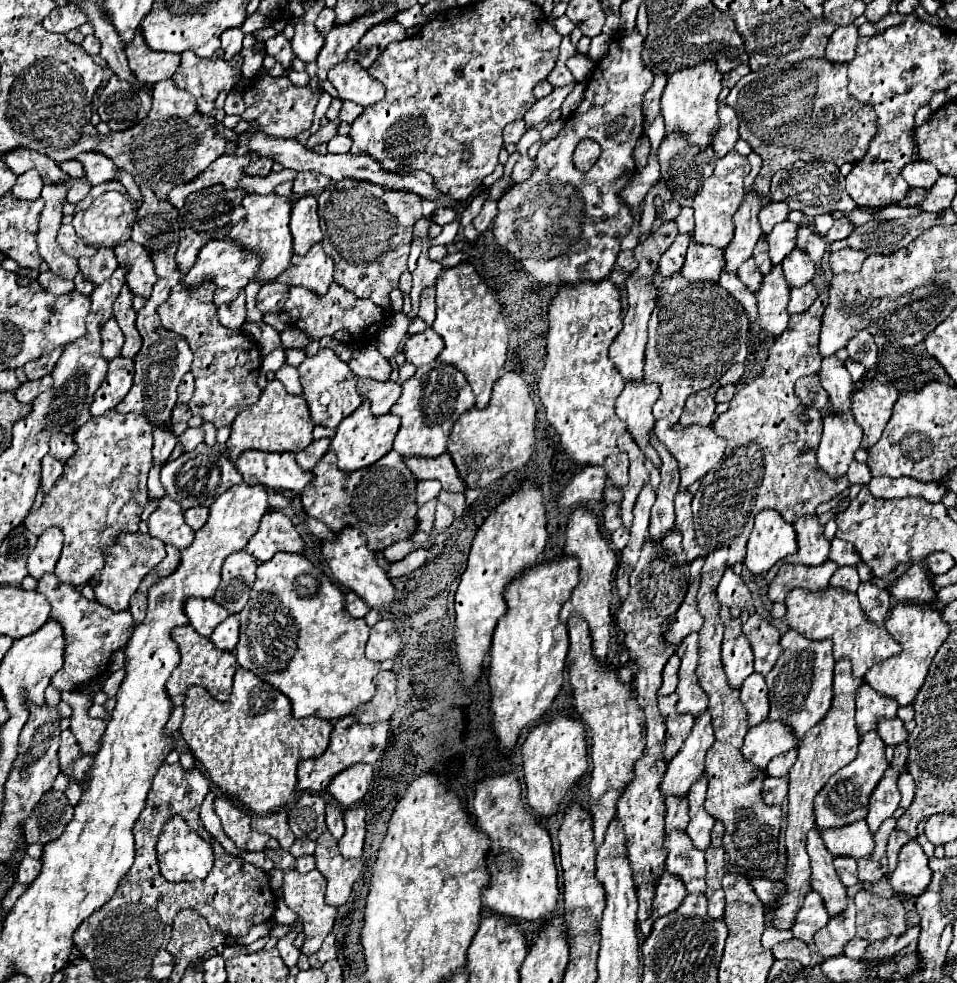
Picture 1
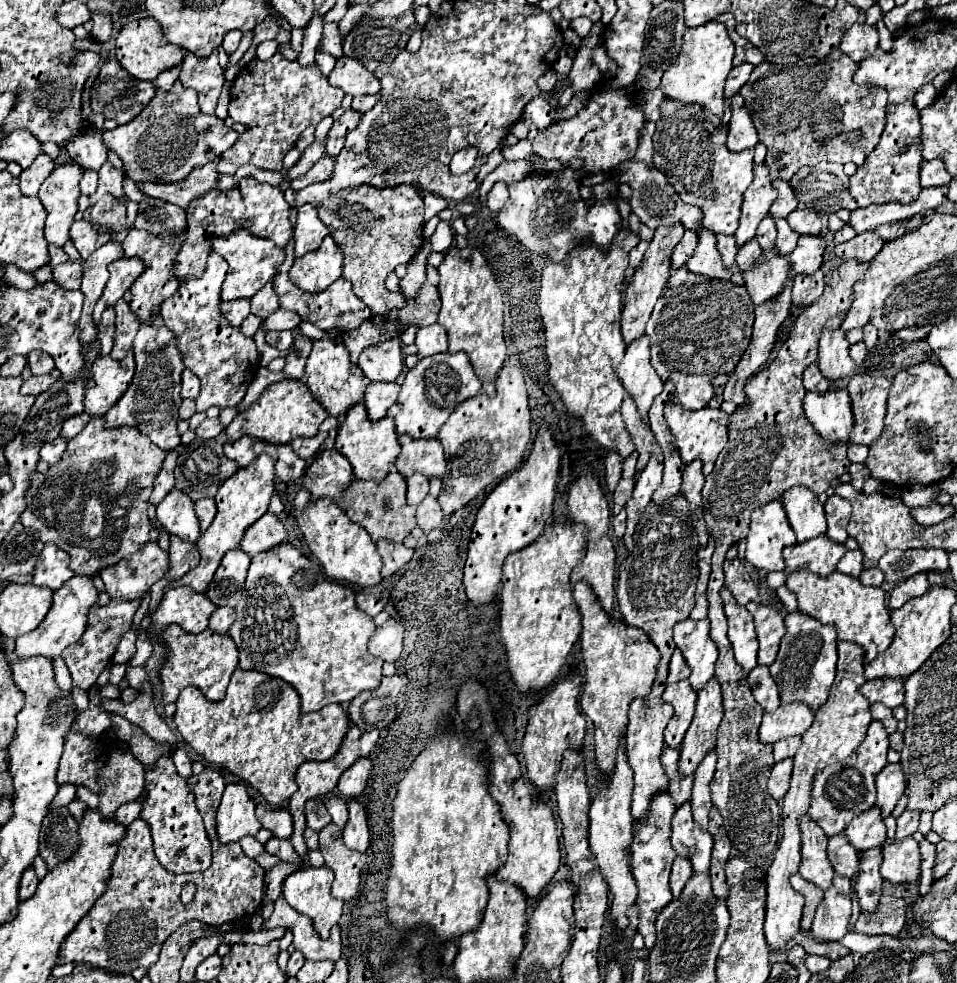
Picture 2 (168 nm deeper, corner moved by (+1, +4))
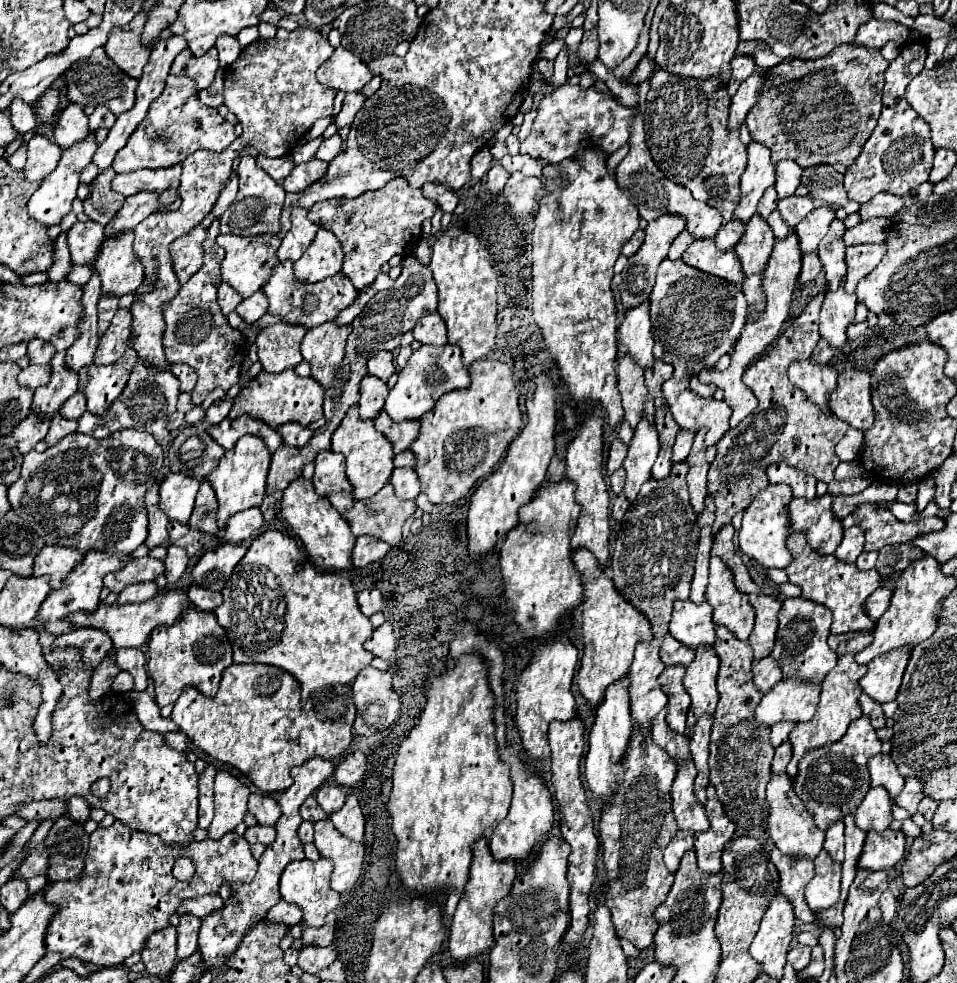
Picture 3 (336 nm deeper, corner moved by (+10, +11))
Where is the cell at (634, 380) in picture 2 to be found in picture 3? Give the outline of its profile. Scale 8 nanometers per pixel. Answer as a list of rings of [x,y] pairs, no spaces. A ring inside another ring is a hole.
[[[648,302],[626,312],[622,326],[618,328],[618,342],[626,350],[620,356],[632,356],[634,362],[642,366],[642,370],[652,368],[652,346],[654,338],[650,334],[650,318],[648,318]]]

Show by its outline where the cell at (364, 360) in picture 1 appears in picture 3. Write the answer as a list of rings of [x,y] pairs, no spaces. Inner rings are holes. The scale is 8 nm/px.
[[[380,350],[380,352],[376,352],[370,360],[368,360],[368,374],[372,374],[372,376],[378,376],[378,378],[382,378],[382,380],[388,380],[392,374],[394,374],[394,356],[392,356],[392,352],[388,352],[388,350]]]

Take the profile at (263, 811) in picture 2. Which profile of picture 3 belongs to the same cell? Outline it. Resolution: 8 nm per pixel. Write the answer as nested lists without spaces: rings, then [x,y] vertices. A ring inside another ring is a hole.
[[[260,792],[250,794],[248,798],[248,812],[258,820],[262,826],[274,826],[280,818],[280,806],[274,798],[264,796]]]

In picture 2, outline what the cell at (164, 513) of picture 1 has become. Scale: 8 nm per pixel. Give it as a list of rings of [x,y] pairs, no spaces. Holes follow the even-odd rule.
[[[173,489],[157,505],[157,519],[171,535],[177,535],[189,543],[195,543],[201,537],[199,521],[195,515],[195,503],[179,489]]]

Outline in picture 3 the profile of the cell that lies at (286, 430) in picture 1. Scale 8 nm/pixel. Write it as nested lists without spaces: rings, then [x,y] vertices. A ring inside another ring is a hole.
[[[292,368],[278,372],[278,374],[270,374],[270,372],[262,370],[234,398],[228,418],[234,420],[234,418],[246,414],[246,416],[266,422],[270,428],[278,428],[288,422],[298,422],[300,426],[308,426],[310,422],[322,418],[322,402],[324,402],[324,388],[320,388],[320,384],[316,380],[300,378],[294,374]]]

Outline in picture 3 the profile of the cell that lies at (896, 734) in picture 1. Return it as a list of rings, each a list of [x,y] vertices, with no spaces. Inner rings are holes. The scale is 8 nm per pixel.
[[[862,694],[862,696],[860,696],[860,706],[862,706],[862,712],[864,712],[866,716],[870,716],[874,728],[882,728],[882,726],[886,726],[886,718],[884,718],[882,704],[880,704],[880,702],[876,702],[876,700],[872,700],[870,696]]]

